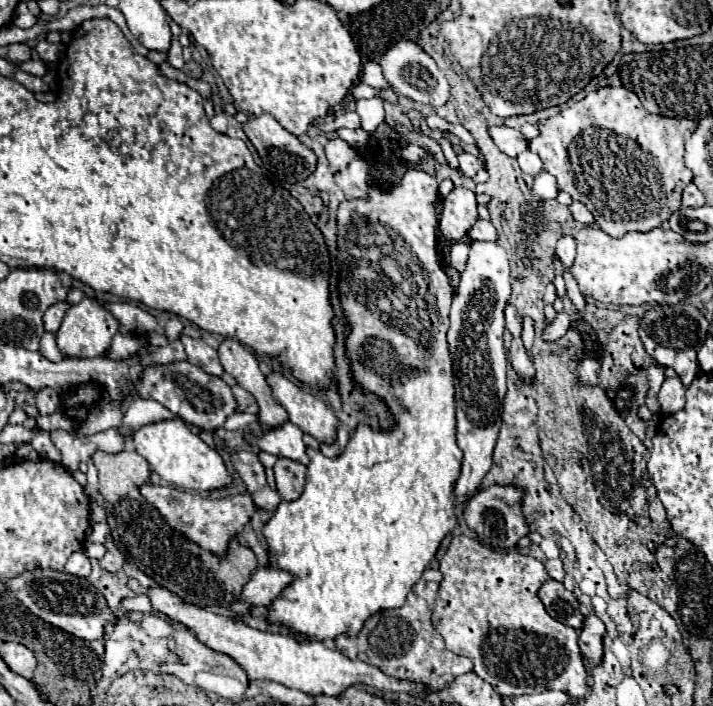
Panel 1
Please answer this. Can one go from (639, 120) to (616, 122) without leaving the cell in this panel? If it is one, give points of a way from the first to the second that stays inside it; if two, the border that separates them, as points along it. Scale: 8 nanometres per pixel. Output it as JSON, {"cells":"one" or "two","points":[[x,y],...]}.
{"cells":"one","points":[[627,124]]}

